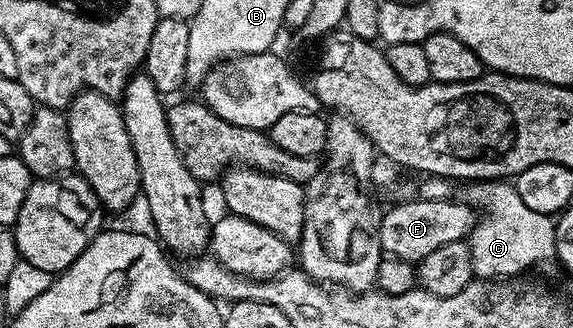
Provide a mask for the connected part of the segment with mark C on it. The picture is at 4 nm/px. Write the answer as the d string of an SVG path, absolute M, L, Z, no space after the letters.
M473 180L463 194L464 201L480 211L477 226L469 235L469 251L473 261L473 272L481 280L513 280L524 270L540 264L544 258L552 259L557 249L557 227L554 219L543 212L535 212L535 208L527 208L519 196L516 185L509 180Z

